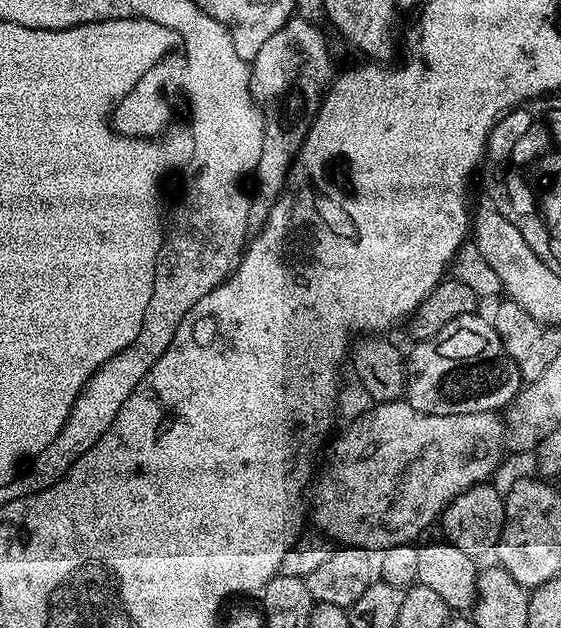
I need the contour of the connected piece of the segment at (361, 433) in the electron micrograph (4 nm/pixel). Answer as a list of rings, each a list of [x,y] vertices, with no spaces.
[[[399,400],[395,402],[377,403],[367,414],[362,414],[342,435],[330,454],[330,474],[322,478],[318,486],[318,495],[314,498],[314,514],[312,510],[312,522],[315,522],[323,530],[327,539],[333,540],[342,546],[359,546],[379,552],[388,551],[394,545],[413,543],[420,537],[430,525],[437,523],[442,517],[443,510],[456,496],[473,486],[483,485],[494,474],[494,469],[502,462],[502,442],[504,446],[504,422],[497,413],[480,412],[479,414],[453,414],[452,416],[436,416],[425,414],[416,408],[412,408],[409,402]]]

